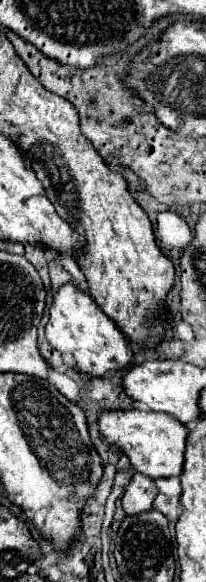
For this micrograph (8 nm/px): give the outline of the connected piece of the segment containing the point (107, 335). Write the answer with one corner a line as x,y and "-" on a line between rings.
73,283
61,285
59,291
55,293
53,305
49,309
49,323
45,329
47,341
61,353
73,353
77,363
75,369
85,375
103,377
107,371
125,369
133,357
129,341
119,331
119,327
95,305
89,293
81,291

